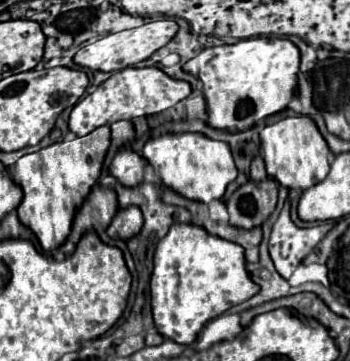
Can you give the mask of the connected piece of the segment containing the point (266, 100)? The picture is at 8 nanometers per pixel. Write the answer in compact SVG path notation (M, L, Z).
M245 38L235 44L211 46L185 62L183 70L199 76L207 100L207 124L217 130L241 132L287 108L297 88L299 48L289 38Z

